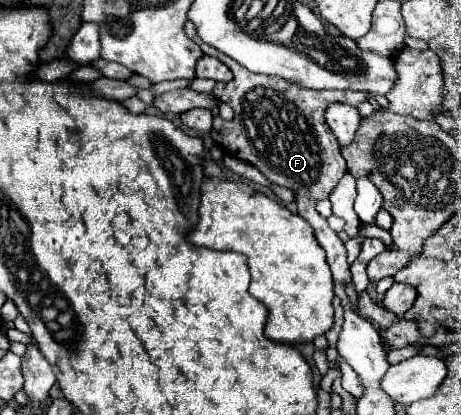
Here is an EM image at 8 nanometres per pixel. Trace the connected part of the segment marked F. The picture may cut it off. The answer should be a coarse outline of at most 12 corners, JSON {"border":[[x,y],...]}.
{"border":[[224,54],[226,154],[296,192],[334,282],[360,314],[344,242],[314,210],[346,174],[324,122],[358,90],[306,90]]}

